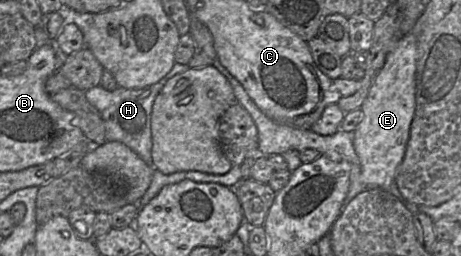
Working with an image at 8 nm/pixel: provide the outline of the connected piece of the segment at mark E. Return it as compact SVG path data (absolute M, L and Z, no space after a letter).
M412 32L405 34L402 39L397 43L395 48L387 55L385 65L383 68L376 74L373 79L372 85L368 91L368 95L365 98L361 109L364 114L362 122L357 126L354 131L354 149L359 158L361 165L361 180L367 187L379 187L387 188L392 183L395 182L396 172L400 164L402 163L407 149L407 144L410 138L410 128L415 115L416 110L416 99L415 99L415 75L416 75L416 61L417 61L417 38Z

